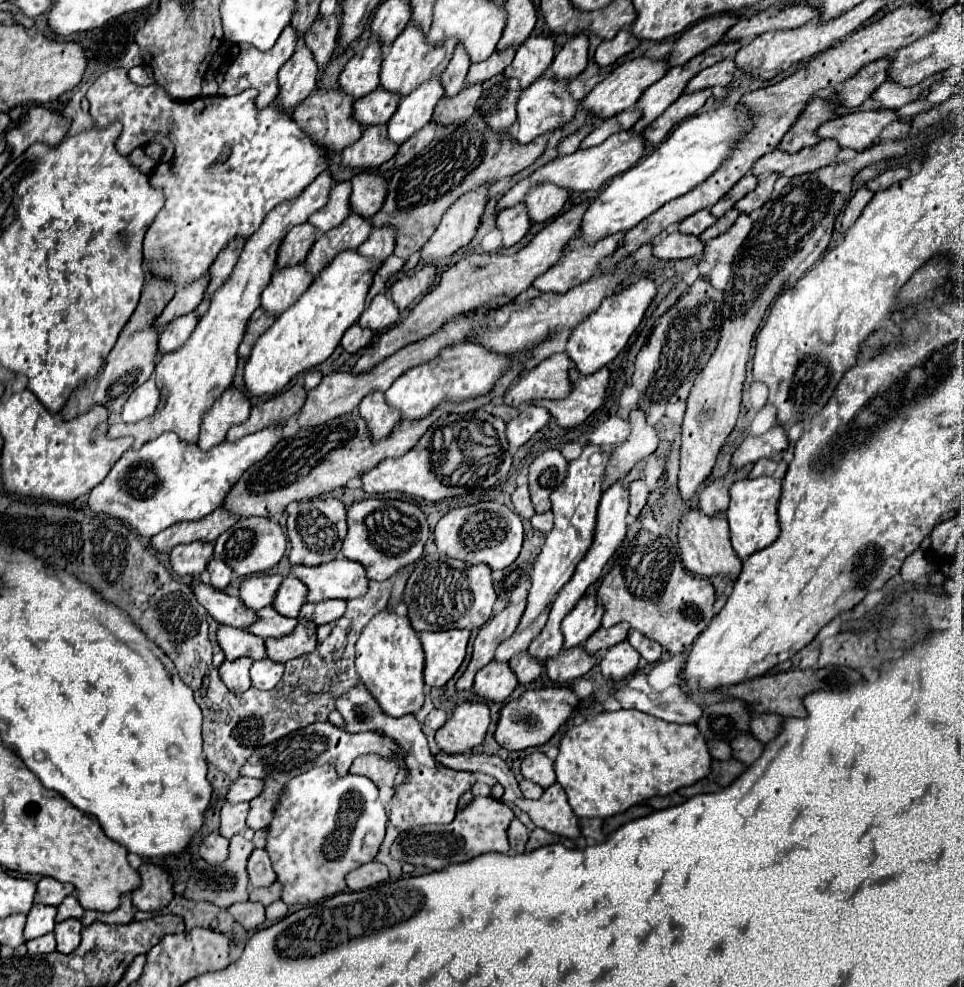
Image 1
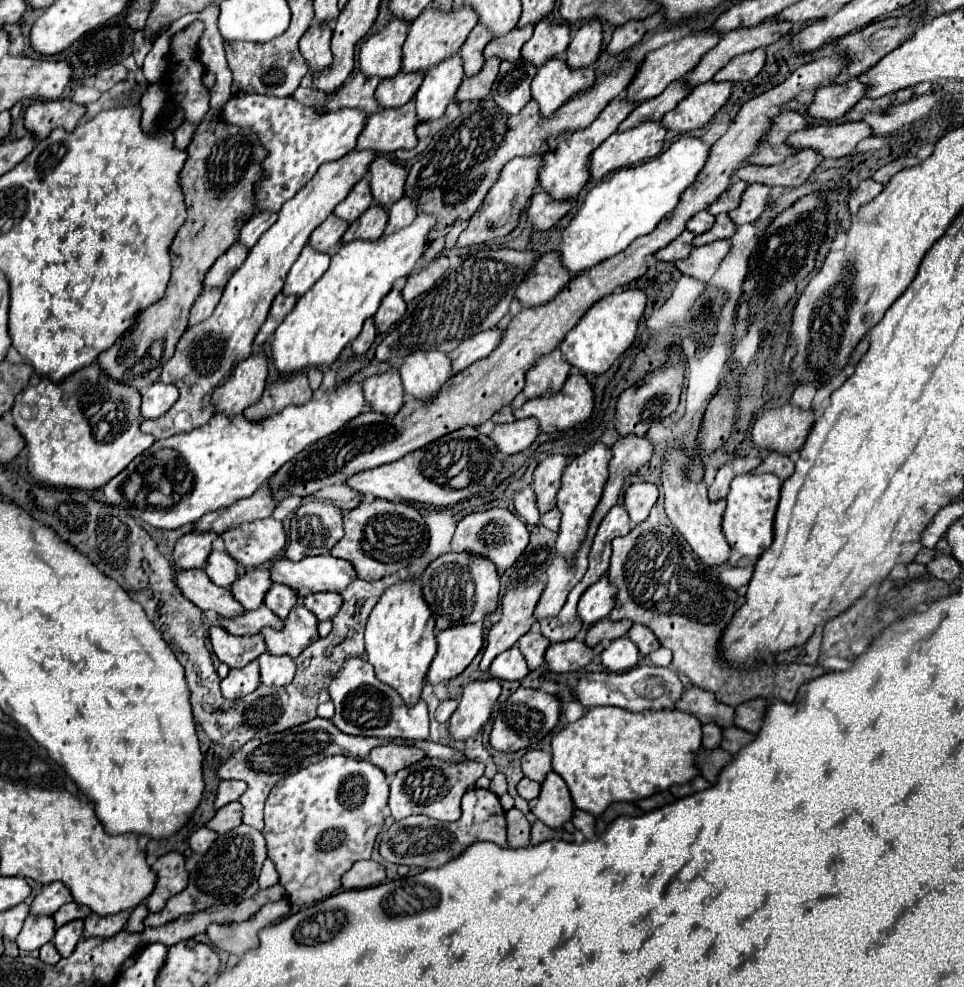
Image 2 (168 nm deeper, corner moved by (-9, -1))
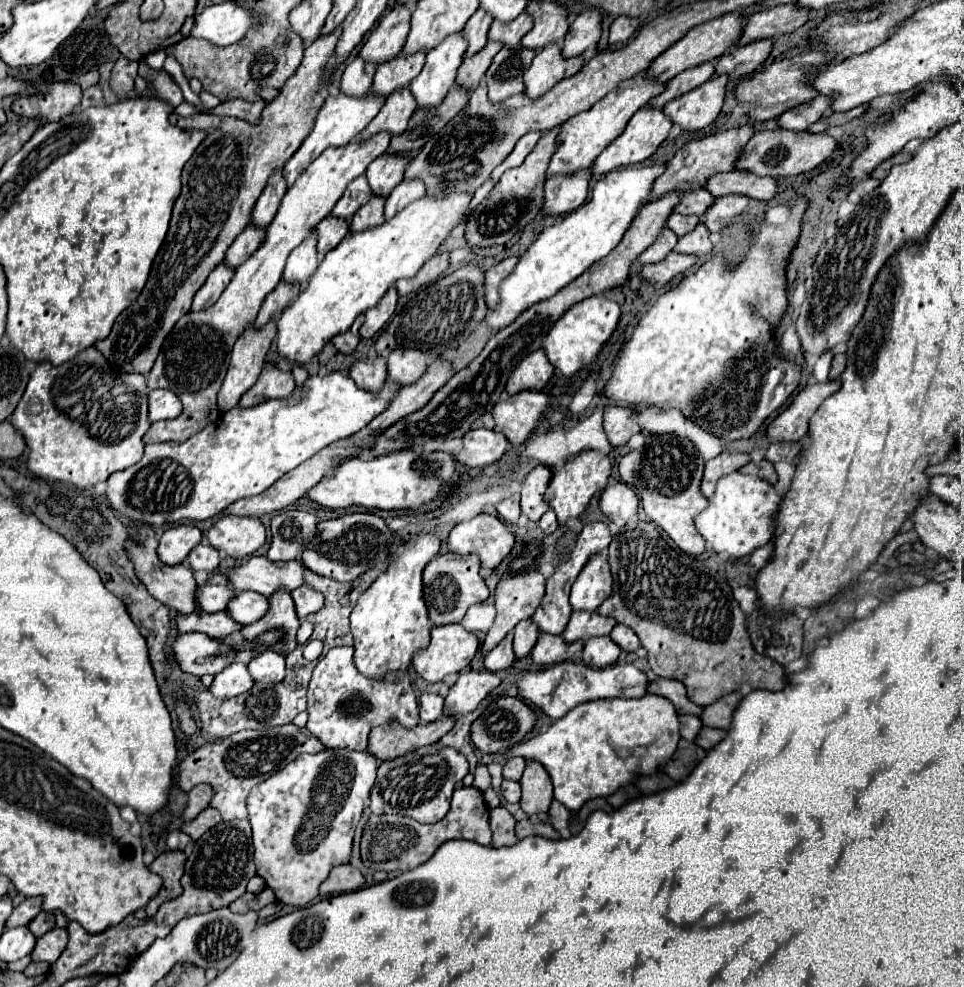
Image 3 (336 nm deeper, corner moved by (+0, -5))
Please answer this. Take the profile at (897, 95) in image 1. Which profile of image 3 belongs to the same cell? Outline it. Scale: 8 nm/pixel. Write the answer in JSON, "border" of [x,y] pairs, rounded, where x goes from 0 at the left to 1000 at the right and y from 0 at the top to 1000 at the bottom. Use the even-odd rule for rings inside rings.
{"border":[[[888,108],[888,110],[876,112],[876,114],[857,114],[857,117],[855,117],[851,123],[846,123],[838,133],[840,133],[840,135],[853,135],[853,133],[859,133],[861,129],[865,129],[865,127],[876,127],[876,125],[880,125],[882,121],[894,117],[896,110],[898,110],[898,108]]]}

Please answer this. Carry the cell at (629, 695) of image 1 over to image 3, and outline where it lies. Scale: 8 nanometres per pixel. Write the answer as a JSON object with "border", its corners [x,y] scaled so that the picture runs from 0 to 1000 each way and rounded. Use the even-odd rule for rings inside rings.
{"border":[[[581,672],[556,682],[544,682],[537,688],[537,700],[544,708],[558,714],[568,726],[581,728],[591,718],[620,710],[620,708],[664,708],[672,702],[674,688],[668,680],[660,678],[658,674],[635,674],[631,678],[614,678],[602,672]]]}

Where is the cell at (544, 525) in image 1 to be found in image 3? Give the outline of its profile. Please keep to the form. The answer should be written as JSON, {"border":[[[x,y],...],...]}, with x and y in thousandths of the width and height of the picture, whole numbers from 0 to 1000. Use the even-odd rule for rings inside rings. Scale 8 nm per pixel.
{"border":[[[571,516],[560,528],[558,528],[558,532],[560,532],[560,536],[564,538],[564,540],[575,540],[577,536],[579,536],[579,530],[577,530],[577,520]]]}

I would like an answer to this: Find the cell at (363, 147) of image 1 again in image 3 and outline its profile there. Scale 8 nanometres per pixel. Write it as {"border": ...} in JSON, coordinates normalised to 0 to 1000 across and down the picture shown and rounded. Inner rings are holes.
{"border":[[[423,88],[409,92],[398,108],[394,110],[394,114],[384,123],[384,127],[373,135],[373,141],[380,143],[390,135],[402,133],[407,139],[409,137],[417,137],[423,129],[423,121],[427,119],[427,114],[432,112],[432,102],[427,100],[427,94],[423,92]]]}

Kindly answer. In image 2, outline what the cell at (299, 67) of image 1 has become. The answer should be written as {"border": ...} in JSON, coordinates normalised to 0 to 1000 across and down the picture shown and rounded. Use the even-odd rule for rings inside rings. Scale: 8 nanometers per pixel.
{"border":[[[329,21],[321,25],[321,31],[312,37],[310,50],[314,58],[318,60],[323,72],[333,72],[341,68],[343,64],[343,52],[341,52],[341,42],[343,42],[345,27],[337,27]]]}

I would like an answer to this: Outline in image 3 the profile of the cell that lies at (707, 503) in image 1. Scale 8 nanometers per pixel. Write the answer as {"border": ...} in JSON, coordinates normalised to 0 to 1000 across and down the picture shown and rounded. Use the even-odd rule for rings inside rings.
{"border":[[[749,457],[745,463],[737,465],[732,469],[732,475],[730,475],[730,485],[728,485],[728,493],[726,493],[728,502],[732,506],[739,506],[745,485],[755,481],[755,479],[766,477],[774,469],[778,469],[778,461],[774,461],[774,459],[757,459],[757,457]]]}

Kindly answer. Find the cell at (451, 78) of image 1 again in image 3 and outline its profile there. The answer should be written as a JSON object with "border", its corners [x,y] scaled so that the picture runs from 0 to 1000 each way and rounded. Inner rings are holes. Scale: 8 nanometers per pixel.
{"border":[[[498,9],[485,19],[485,23],[483,23],[481,31],[479,31],[481,40],[485,42],[483,58],[494,56],[504,46],[504,33],[508,29],[508,23],[510,23],[510,17],[506,13],[498,11]]]}

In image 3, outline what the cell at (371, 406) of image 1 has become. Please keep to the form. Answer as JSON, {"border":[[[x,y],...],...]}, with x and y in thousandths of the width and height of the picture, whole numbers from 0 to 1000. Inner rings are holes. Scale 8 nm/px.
{"border":[[[390,362],[388,366],[369,366],[363,372],[363,384],[378,396],[384,398],[394,398],[400,384],[402,384],[402,376],[400,376],[400,364],[398,362]]]}

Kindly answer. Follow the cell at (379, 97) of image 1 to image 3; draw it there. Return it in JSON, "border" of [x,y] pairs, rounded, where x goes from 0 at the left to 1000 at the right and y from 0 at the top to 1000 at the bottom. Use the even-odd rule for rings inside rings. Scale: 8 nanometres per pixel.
{"border":[[[436,52],[436,56],[427,56],[427,58],[413,56],[407,62],[392,66],[388,74],[388,84],[384,90],[386,96],[402,98],[411,90],[423,88],[425,82],[438,72],[440,60],[442,60],[442,54]]]}

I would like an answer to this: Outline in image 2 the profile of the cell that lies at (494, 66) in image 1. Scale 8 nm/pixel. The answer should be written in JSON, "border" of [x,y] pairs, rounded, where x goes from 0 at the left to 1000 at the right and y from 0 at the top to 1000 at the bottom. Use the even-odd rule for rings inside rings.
{"border":[[[545,25],[545,27],[534,27],[532,31],[528,31],[528,35],[522,37],[511,37],[507,42],[507,46],[503,48],[503,60],[507,58],[518,58],[518,60],[526,60],[526,62],[536,62],[540,58],[540,48],[545,42],[549,42],[553,35],[553,25]]]}

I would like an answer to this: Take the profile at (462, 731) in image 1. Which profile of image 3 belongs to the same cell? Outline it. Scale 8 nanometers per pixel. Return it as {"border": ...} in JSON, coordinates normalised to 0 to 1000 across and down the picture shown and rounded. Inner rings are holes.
{"border":[[[483,680],[477,682],[475,690],[467,696],[463,706],[461,724],[475,726],[490,722],[500,708],[504,708],[519,694],[519,686],[510,680]]]}

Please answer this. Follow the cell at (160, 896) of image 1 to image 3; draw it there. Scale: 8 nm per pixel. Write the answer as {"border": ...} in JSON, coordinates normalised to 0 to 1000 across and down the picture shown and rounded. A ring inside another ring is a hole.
{"border":[[[172,862],[172,864],[166,864],[158,872],[158,876],[154,876],[154,880],[158,884],[166,887],[168,893],[170,893],[168,899],[166,899],[166,903],[151,917],[151,927],[154,929],[158,929],[170,913],[183,911],[189,905],[187,889],[191,884],[191,872],[193,872],[191,864],[187,864],[187,862]]]}

